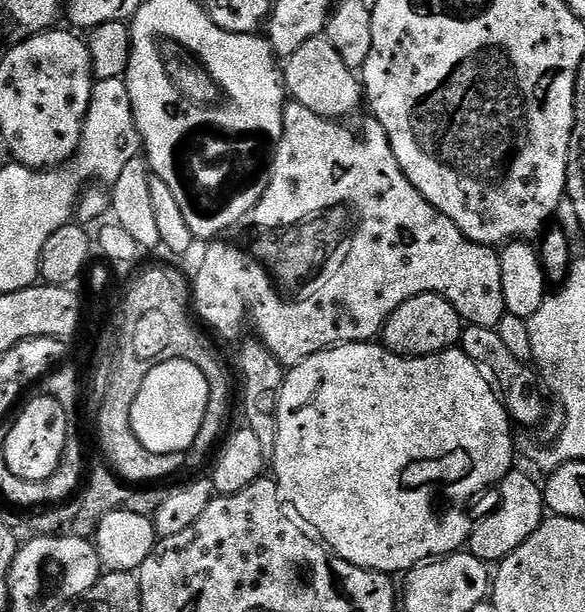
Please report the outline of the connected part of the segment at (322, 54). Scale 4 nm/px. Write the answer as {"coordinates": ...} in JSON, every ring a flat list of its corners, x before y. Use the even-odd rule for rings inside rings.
{"coordinates":[[314,37,292,57,286,58,281,72,290,100,296,105,309,107,309,111,322,117,347,119,365,97,360,78,349,67,345,67,341,55,337,55,335,48,323,37]]}

